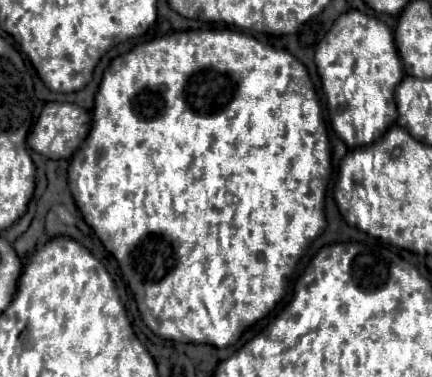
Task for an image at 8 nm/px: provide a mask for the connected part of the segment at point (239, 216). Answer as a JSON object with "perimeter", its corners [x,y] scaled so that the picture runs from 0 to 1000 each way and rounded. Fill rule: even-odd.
{"perimeter":[[[523,74],[523,80],[398,85],[352,111],[322,117],[310,133],[259,159],[231,218],[213,308],[218,308],[213,345],[199,377],[190,382],[190,393],[171,408],[162,430],[157,493],[162,509],[171,499],[171,531],[199,594],[236,637],[241,658],[273,690],[278,716],[292,732],[292,748],[315,785],[310,796],[319,806],[333,859],[361,891],[407,907],[491,912],[500,923],[523,923],[542,912],[574,865],[606,849],[639,812],[639,801],[657,780],[657,743],[667,721],[685,711],[699,668],[755,605],[750,557],[731,557],[727,531],[713,531],[713,499],[704,499],[718,483],[759,483],[759,462],[764,462],[764,387],[755,361],[755,332],[708,178],[667,135],[611,117],[556,80]],[[671,483],[681,488],[681,499],[690,493],[704,499],[704,509],[667,504]]]}

